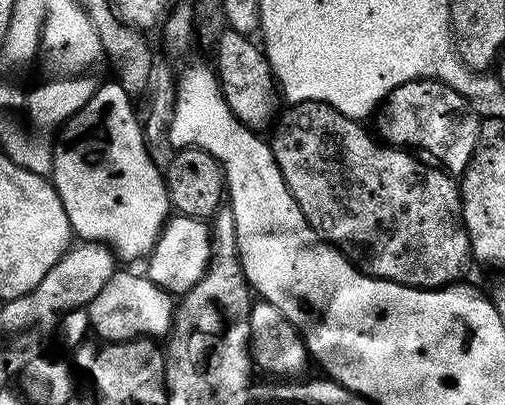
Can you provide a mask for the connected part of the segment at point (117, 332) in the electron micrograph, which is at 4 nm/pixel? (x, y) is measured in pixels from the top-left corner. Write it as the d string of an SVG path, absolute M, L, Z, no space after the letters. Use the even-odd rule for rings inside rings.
M114 271L111 279L107 279L107 283L100 289L99 295L95 295L95 299L91 299L91 303L87 307L89 310L89 318L93 324L92 332L97 333L105 343L114 341L136 341L138 339L165 339L170 336L175 320L175 297L167 290L157 286L150 277L140 273L121 273Z

